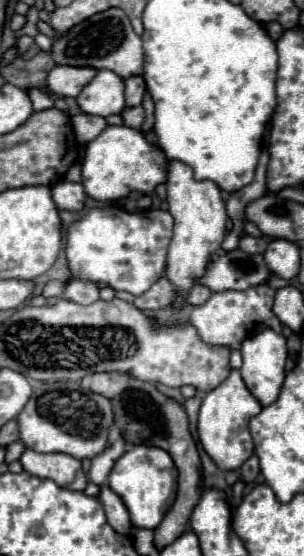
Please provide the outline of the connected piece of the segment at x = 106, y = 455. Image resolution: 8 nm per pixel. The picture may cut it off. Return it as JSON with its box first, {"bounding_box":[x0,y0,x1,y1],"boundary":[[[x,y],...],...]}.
{"bounding_box":[89,438,127,486],"boundary":[[[117,438],[103,454],[99,454],[99,456],[95,456],[95,458],[91,460],[89,480],[91,480],[93,484],[99,484],[99,486],[105,484],[105,480],[107,480],[113,464],[115,464],[115,460],[125,452],[125,446],[127,446],[127,442],[123,442],[123,438]]]}

